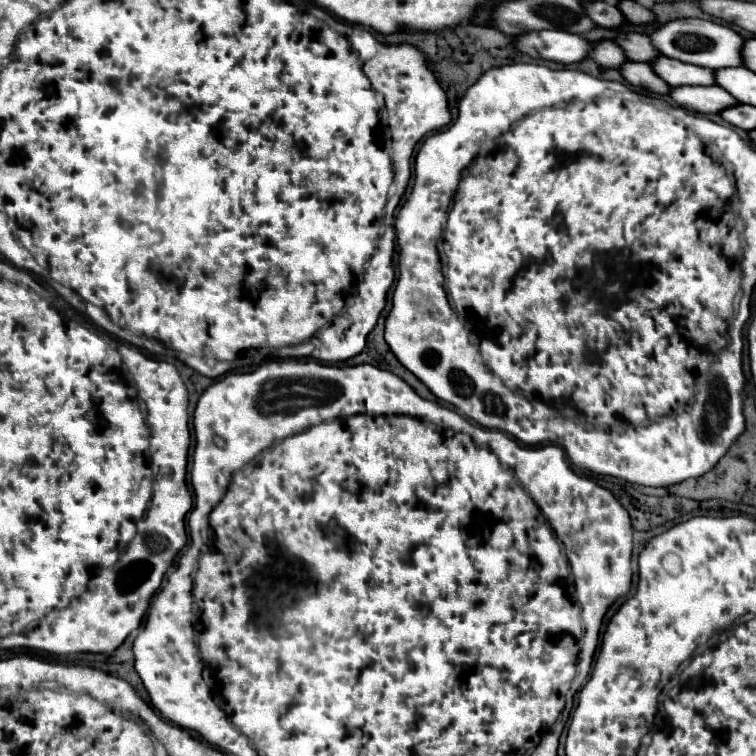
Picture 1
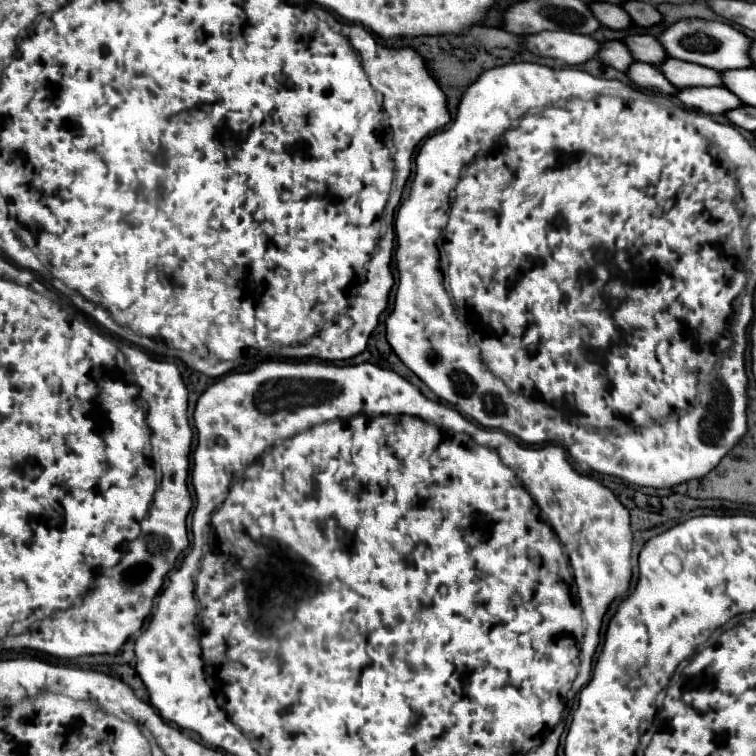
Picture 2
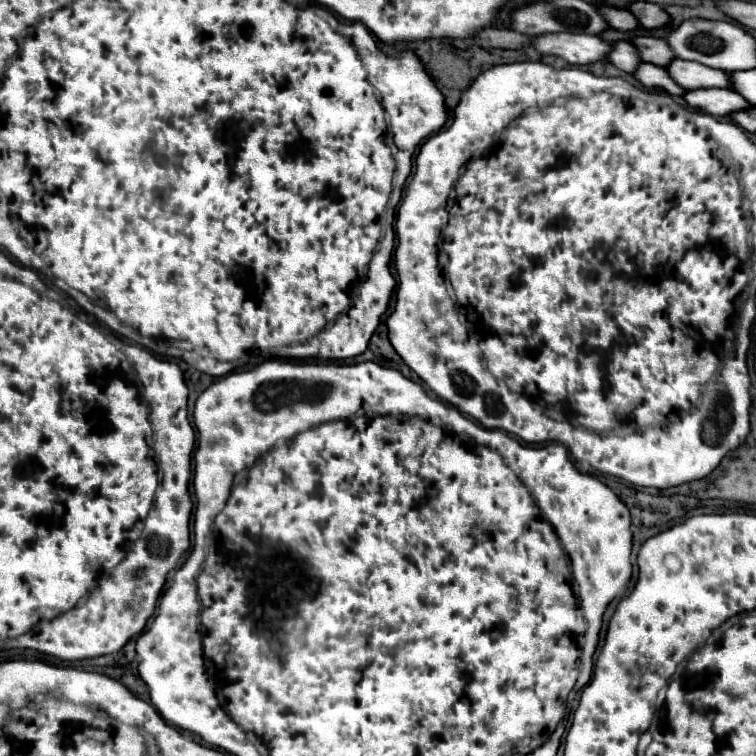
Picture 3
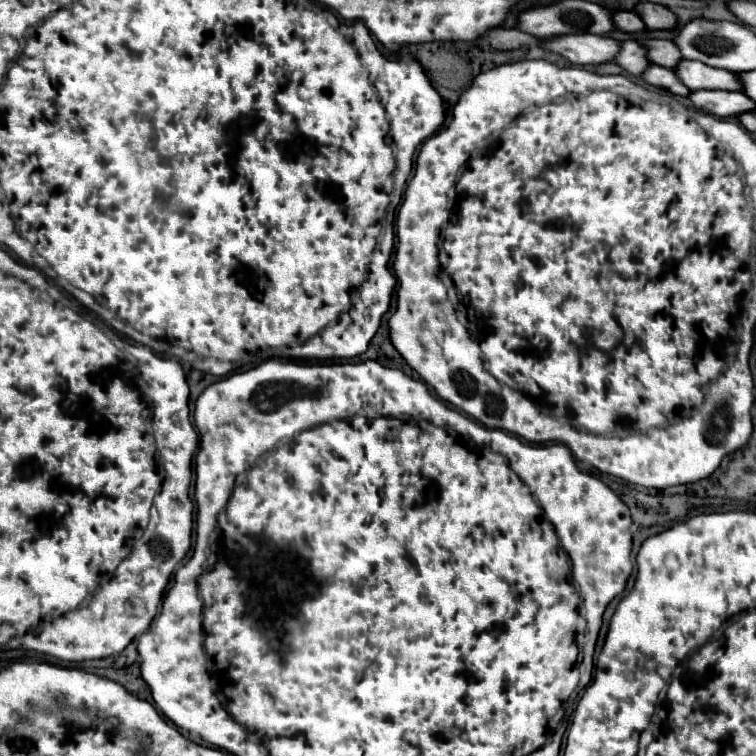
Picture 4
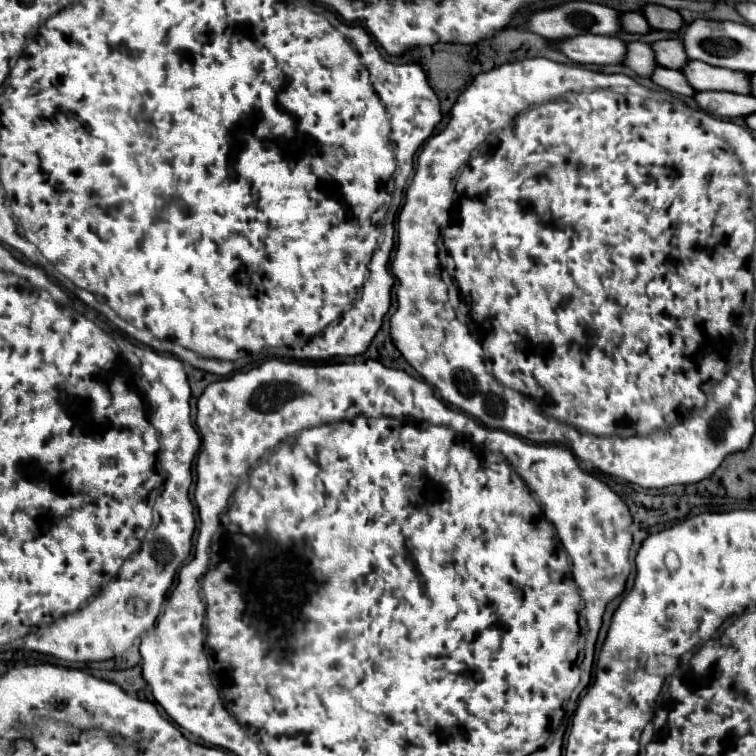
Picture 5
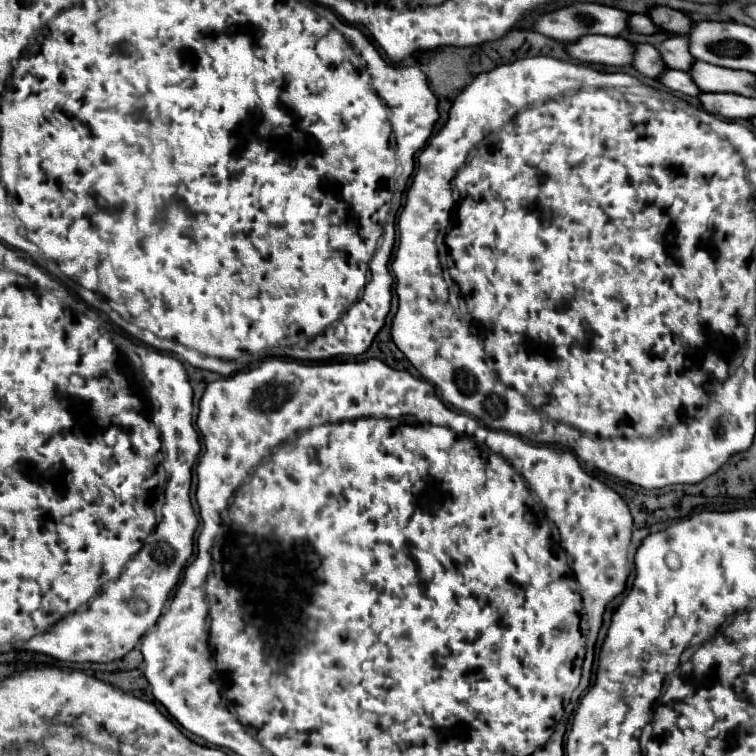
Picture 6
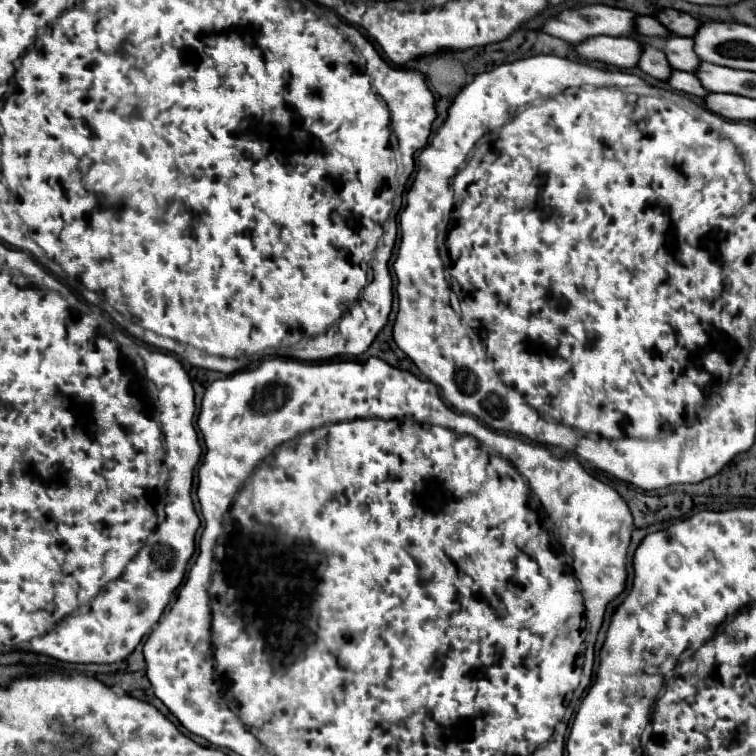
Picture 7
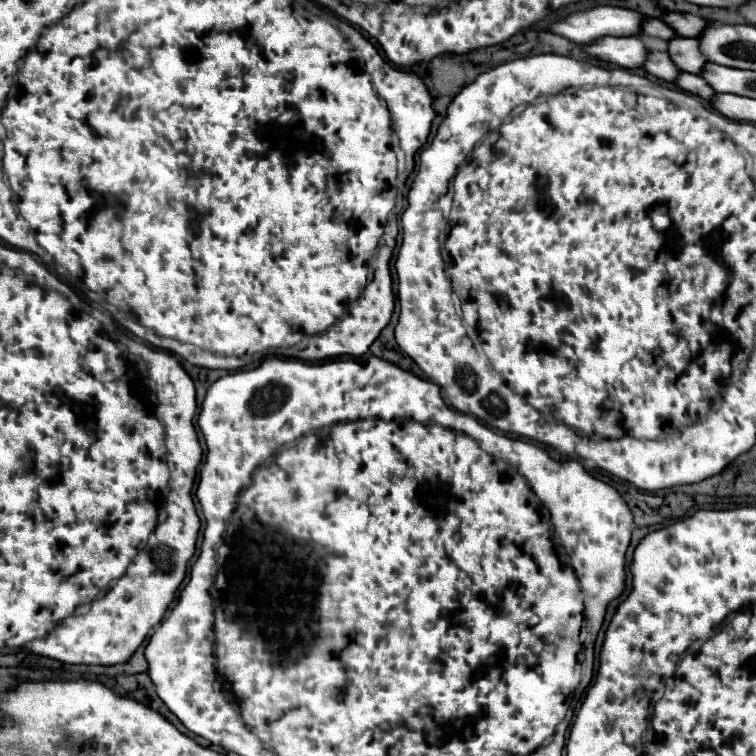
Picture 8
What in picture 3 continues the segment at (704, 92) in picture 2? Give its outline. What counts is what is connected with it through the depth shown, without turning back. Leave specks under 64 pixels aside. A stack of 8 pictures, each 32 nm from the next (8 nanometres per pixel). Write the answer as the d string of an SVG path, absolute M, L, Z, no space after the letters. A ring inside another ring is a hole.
M706 88L706 90L690 90L686 92L686 102L712 116L730 116L738 110L746 110L752 104L748 100L742 100L738 92L728 88Z

